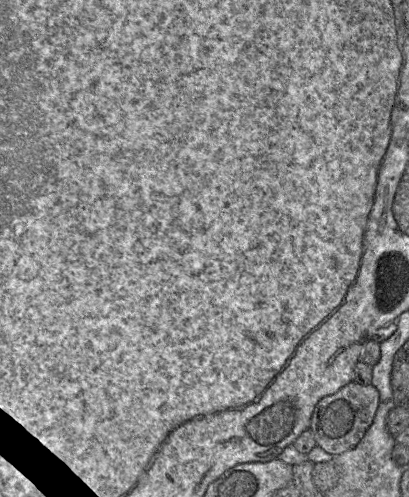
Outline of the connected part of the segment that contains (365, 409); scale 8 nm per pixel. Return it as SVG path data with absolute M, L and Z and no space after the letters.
M353 381L336 393L323 397L313 410L309 427L316 445L333 456L354 448L372 424L380 402L379 392L371 383L361 385Z

